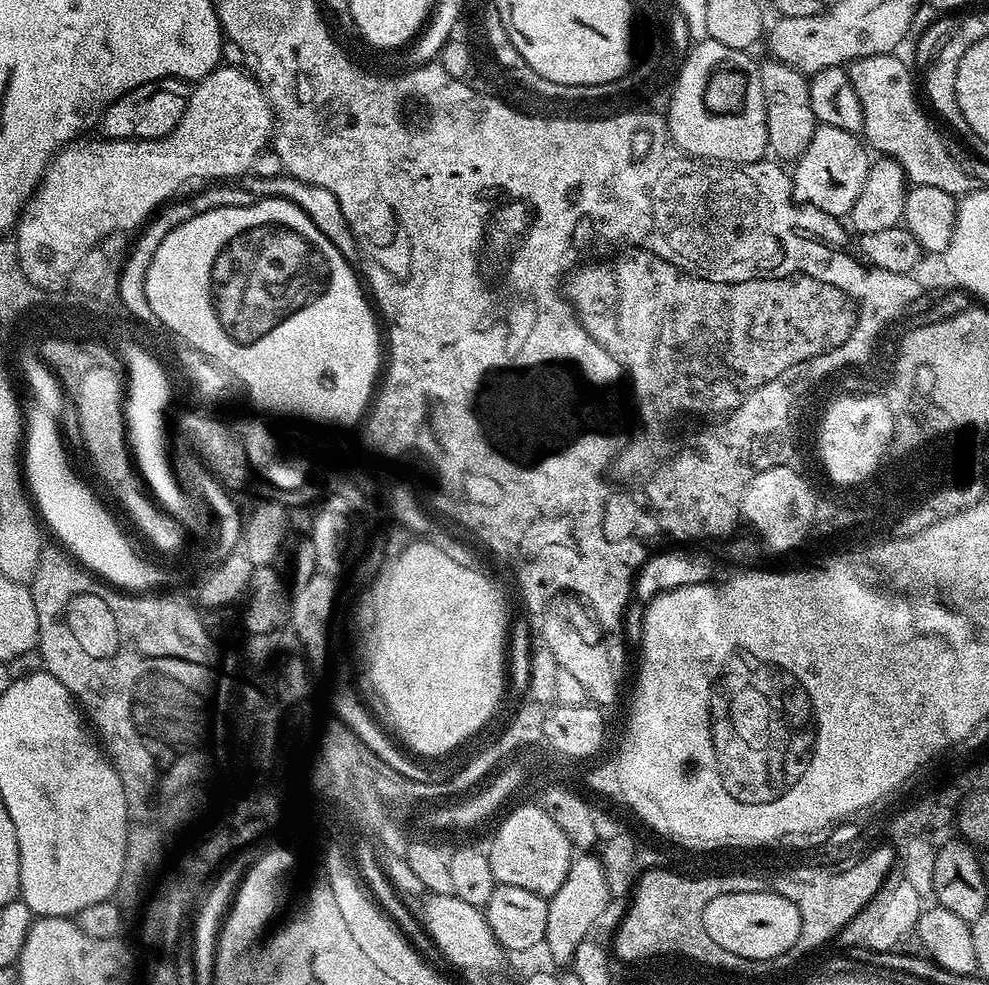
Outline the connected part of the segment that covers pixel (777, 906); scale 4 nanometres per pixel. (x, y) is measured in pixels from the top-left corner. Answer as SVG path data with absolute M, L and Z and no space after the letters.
M774 892L730 893L714 898L704 907L706 934L724 950L744 959L766 960L784 955L798 942L802 930L800 909Z

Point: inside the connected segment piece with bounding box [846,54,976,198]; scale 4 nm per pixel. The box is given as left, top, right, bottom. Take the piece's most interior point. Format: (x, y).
(894, 123)

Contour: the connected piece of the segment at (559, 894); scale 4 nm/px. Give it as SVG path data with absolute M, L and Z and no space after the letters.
M592 854L577 855L566 874L566 882L562 882L562 886L548 900L543 947L548 948L549 954L558 963L567 965L576 955L580 943L589 939L592 920L598 919L607 910L608 903L608 883L599 859Z

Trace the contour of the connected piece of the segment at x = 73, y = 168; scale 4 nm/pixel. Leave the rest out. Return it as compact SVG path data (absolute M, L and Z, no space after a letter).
M217 66L209 76L205 76L188 93L188 105L174 130L165 136L159 136L157 140L114 140L111 138L99 138L100 140L88 140L89 138L77 138L70 144L64 145L59 152L52 158L51 164L44 169L42 179L35 192L32 193L27 204L23 205L20 213L20 219L14 229L14 239L17 244L16 255L21 258L21 264L24 267L28 280L37 280L38 282L58 282L62 279L62 274L68 273L68 267L75 263L75 256L78 250L86 247L86 242L98 229L106 226L126 226L133 224L134 218L151 217L157 211L161 201L160 196L177 195L176 188L184 184L184 180L196 180L199 176L220 176L216 178L232 178L228 176L240 176L256 160L256 155L263 148L269 147L274 131L274 113L271 104L268 103L268 97L264 94L264 89L257 82L255 76L249 74L243 67L224 68Z

